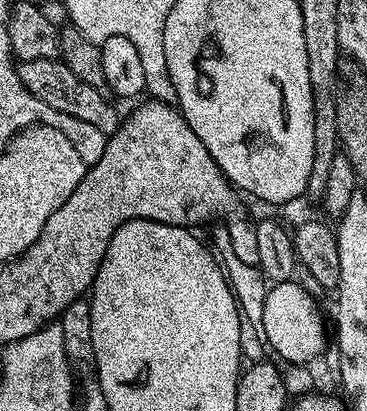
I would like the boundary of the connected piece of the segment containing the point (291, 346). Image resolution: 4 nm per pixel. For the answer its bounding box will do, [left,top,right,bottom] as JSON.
[262,280,324,364]

